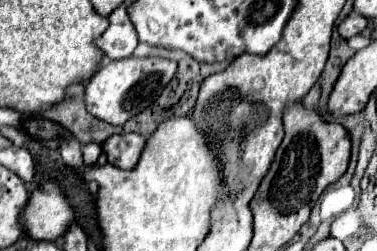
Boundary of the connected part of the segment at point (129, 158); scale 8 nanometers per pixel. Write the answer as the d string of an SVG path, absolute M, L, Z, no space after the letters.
M119 134L111 136L105 144L103 150L107 152L109 164L123 168L123 170L133 170L137 166L137 160L143 154L143 148L147 144L147 138L141 134Z

